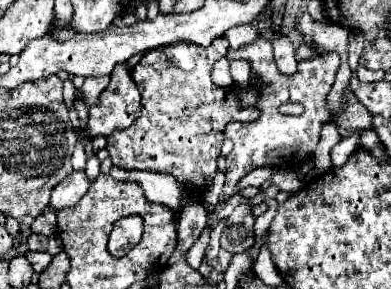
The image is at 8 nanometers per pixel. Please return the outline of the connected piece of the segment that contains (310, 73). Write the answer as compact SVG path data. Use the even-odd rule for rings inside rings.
M258 37L254 43L238 49L238 51L228 51L226 57L230 61L234 61L234 59L250 61L252 73L256 73L256 77L260 79L256 83L256 89L260 93L260 101L256 103L256 107L262 111L262 115L254 123L228 123L228 127L224 129L224 135L228 139L232 139L234 149L226 157L226 185L224 185L220 199L238 193L240 191L236 187L238 179L244 177L248 171L252 171L254 167L296 165L296 163L312 157L312 153L318 145L318 139L320 139L320 127L326 121L330 121L330 113L324 105L324 99L334 83L334 75L340 65L340 57L334 53L332 55L328 53L328 55L318 55L314 59L300 61L298 71L290 77L282 75L276 69L276 63L272 57L272 45L262 37ZM288 101L304 105L304 113L298 117L282 115L280 105L288 103Z

